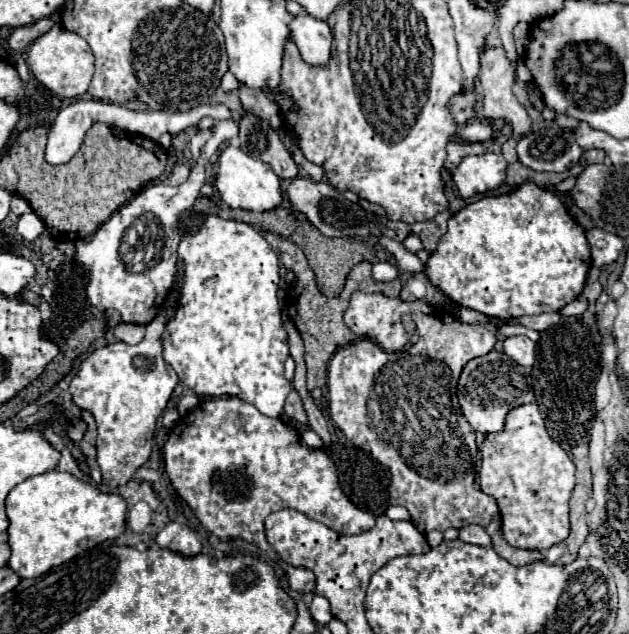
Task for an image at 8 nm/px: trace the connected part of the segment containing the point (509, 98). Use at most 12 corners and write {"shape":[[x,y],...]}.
{"shape":[[504,48],[480,56],[484,116],[504,120],[512,136],[502,146],[516,162],[516,144],[534,132],[520,106],[516,66]]}

